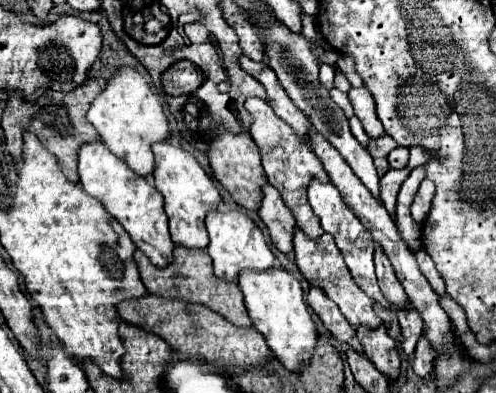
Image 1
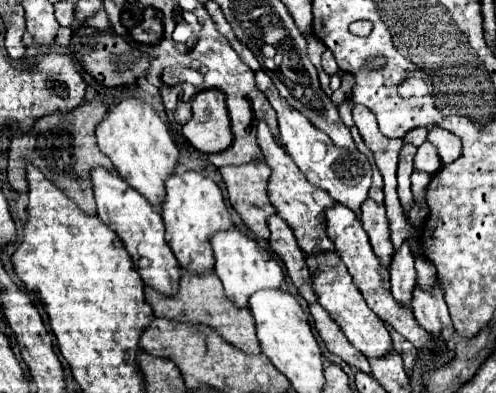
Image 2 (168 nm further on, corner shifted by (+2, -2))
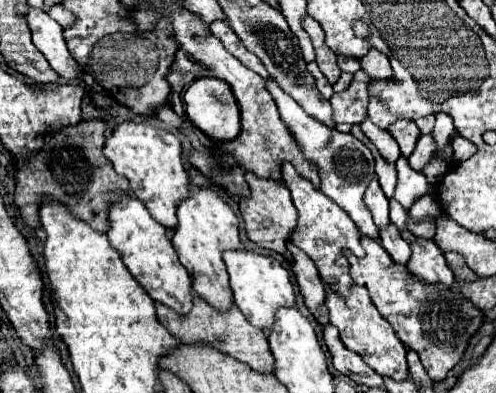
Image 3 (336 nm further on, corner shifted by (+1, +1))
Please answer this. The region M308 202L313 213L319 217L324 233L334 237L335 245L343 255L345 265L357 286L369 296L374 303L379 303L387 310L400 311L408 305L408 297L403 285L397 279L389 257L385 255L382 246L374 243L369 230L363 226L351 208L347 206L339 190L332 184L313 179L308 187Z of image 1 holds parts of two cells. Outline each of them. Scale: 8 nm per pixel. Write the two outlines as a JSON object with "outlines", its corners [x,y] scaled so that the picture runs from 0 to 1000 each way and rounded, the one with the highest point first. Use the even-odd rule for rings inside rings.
{"outlines":[[[[631,455],[621,476],[621,514],[631,542],[643,552],[653,593],[663,593],[673,603],[675,623],[692,649],[696,674],[704,687],[720,728],[744,753],[754,771],[764,771],[770,784],[794,789],[788,766],[776,761],[758,707],[758,682],[754,674],[754,636],[758,618],[744,585],[732,575],[724,555],[716,550],[708,529],[700,524],[683,483],[669,468],[643,463]]],[[[758,618],[754,636],[754,674],[758,707],[780,766],[788,766],[794,791],[806,791],[823,776],[823,756],[813,725],[800,710],[784,654],[776,649],[770,626]]]]}

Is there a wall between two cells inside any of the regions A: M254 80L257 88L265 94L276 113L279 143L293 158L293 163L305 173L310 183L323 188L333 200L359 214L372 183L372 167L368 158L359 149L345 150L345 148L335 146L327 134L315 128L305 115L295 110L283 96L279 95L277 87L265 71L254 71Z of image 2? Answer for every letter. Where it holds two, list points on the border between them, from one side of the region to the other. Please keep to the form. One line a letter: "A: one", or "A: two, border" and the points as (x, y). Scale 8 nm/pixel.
A: one

